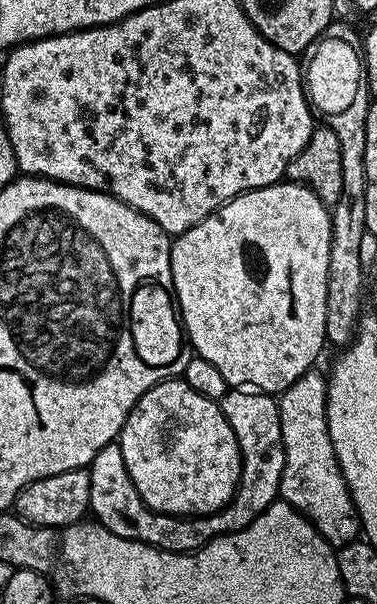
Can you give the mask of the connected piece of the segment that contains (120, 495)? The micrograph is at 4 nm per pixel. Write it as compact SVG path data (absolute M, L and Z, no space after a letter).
M230 388L220 399L220 405L232 432L236 432L238 446L242 449L242 479L238 481L238 491L234 499L216 514L179 516L177 514L158 514L144 500L124 468L124 456L116 444L105 446L92 459L90 471L90 508L99 526L116 532L121 538L131 538L149 546L155 546L177 554L191 554L204 544L221 534L231 534L248 528L260 512L264 512L274 502L279 501L280 476L284 472L284 448L280 432L280 412L278 398L264 394L253 388Z

